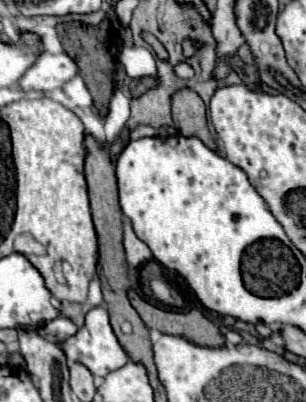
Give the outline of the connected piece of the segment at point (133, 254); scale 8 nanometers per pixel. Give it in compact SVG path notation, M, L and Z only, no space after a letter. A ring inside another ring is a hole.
M124 217L124 251L126 251L126 261L130 267L138 269L140 265L144 265L146 261L152 259L152 253L150 249L146 247L146 243L142 243L134 231L132 231L132 225L130 225L130 219Z

